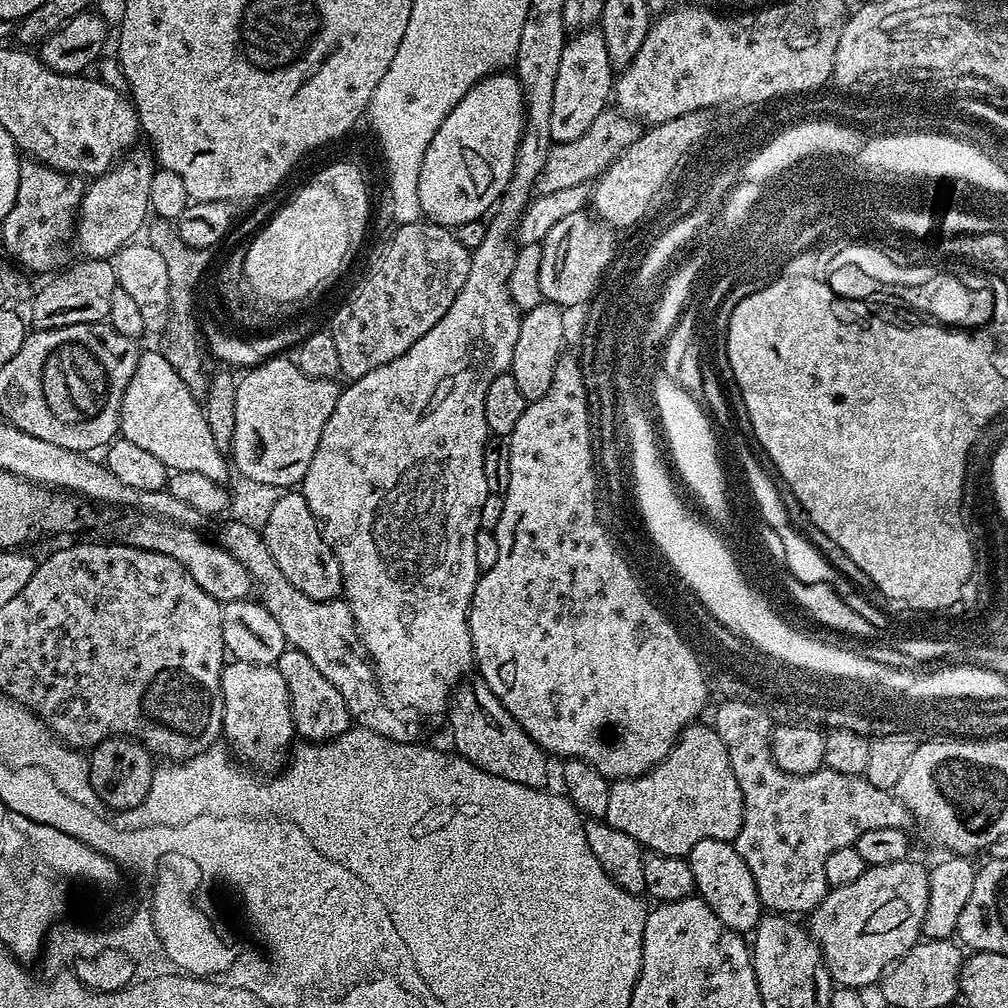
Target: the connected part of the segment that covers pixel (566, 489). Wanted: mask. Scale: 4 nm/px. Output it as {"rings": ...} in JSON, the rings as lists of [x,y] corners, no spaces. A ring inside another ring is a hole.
{"rings":[[[564,354],[564,355],[561,355],[561,358],[560,358],[560,361],[559,361],[559,362],[558,362],[558,366],[556,366],[556,367],[555,367],[555,368],[554,368],[554,382],[553,382],[553,383],[552,383],[552,388],[551,388],[551,389],[550,389],[550,390],[546,390],[546,394],[542,394],[542,398],[538,398],[538,399],[537,399],[537,400],[534,400],[534,401],[531,401],[531,403],[532,403],[532,405],[533,405],[533,406],[534,406],[534,412],[544,412],[544,414],[546,414],[546,412],[550,412],[550,414],[552,414],[552,408],[558,408],[558,404],[560,404],[560,410],[558,410],[558,414],[560,414],[560,412],[562,412],[562,410],[568,410],[568,414],[566,414],[566,416],[568,416],[568,418],[570,418],[570,420],[574,420],[574,422],[572,422],[572,424],[574,424],[574,426],[576,426],[576,428],[574,428],[574,430],[570,430],[570,432],[572,432],[572,434],[564,434],[564,436],[560,436],[560,438],[526,438],[526,422],[524,422],[524,424],[518,424],[518,426],[514,426],[514,430],[513,430],[513,431],[512,431],[512,434],[511,434],[511,436],[509,436],[509,437],[507,437],[507,441],[508,441],[508,449],[509,449],[509,450],[510,450],[510,482],[509,482],[509,483],[508,483],[508,491],[507,491],[507,492],[505,492],[505,493],[503,493],[503,498],[504,498],[504,505],[503,505],[503,506],[502,506],[502,518],[498,518],[498,526],[497,526],[497,527],[496,527],[496,529],[494,529],[494,531],[495,531],[495,533],[496,533],[496,541],[497,541],[497,542],[498,542],[498,562],[494,562],[494,566],[490,566],[490,570],[486,570],[486,571],[485,571],[485,572],[481,572],[481,573],[480,573],[480,579],[479,579],[479,580],[477,580],[477,581],[476,581],[476,589],[475,589],[475,590],[474,590],[474,594],[473,594],[473,595],[472,595],[472,601],[471,601],[471,602],[470,602],[470,610],[469,610],[469,611],[468,611],[468,625],[469,625],[469,626],[470,626],[470,638],[471,638],[471,639],[472,639],[472,654],[473,654],[473,657],[474,657],[474,664],[475,664],[475,667],[476,667],[476,668],[477,668],[477,669],[478,669],[478,676],[479,676],[479,679],[481,679],[481,680],[483,680],[483,681],[484,681],[484,684],[485,684],[485,685],[486,685],[486,686],[490,686],[490,690],[491,690],[491,691],[492,691],[492,693],[493,693],[493,694],[495,694],[495,695],[496,695],[496,697],[497,697],[497,698],[498,698],[498,702],[502,702],[502,706],[506,706],[506,710],[510,710],[510,714],[511,714],[511,715],[512,715],[512,716],[513,716],[513,717],[514,717],[514,719],[516,719],[516,721],[517,721],[517,722],[519,722],[519,723],[520,723],[520,725],[521,725],[521,726],[522,726],[522,730],[526,730],[526,734],[530,734],[530,738],[534,738],[534,742],[535,742],[535,743],[536,743],[536,745],[537,745],[537,746],[538,746],[538,747],[540,747],[540,748],[543,748],[543,749],[544,749],[544,751],[545,751],[545,752],[547,752],[547,753],[548,753],[548,755],[549,755],[549,757],[552,757],[552,758],[556,758],[556,756],[560,756],[560,757],[559,757],[559,758],[567,758],[567,759],[569,759],[569,760],[585,760],[585,761],[586,761],[586,762],[590,762],[590,766],[594,766],[594,770],[598,770],[598,771],[599,771],[599,772],[600,772],[600,773],[602,773],[602,775],[603,775],[603,776],[606,776],[606,777],[608,777],[608,779],[609,779],[609,781],[613,781],[613,780],[632,780],[632,779],[633,779],[633,778],[635,778],[635,777],[636,777],[636,776],[644,776],[644,775],[645,775],[645,774],[647,774],[647,772],[649,772],[649,771],[650,771],[650,770],[651,770],[651,769],[652,769],[652,768],[653,768],[653,767],[654,767],[654,766],[658,766],[658,765],[659,765],[659,764],[661,764],[661,763],[662,763],[662,761],[663,761],[663,760],[664,760],[664,759],[665,759],[665,758],[666,758],[666,754],[670,754],[670,750],[671,750],[671,749],[672,749],[672,748],[673,748],[673,746],[675,746],[675,745],[676,745],[676,742],[677,742],[677,740],[679,740],[679,739],[680,739],[680,736],[681,736],[681,734],[682,734],[682,733],[683,733],[683,732],[684,732],[684,730],[685,730],[685,728],[687,728],[687,727],[688,727],[688,725],[689,725],[689,724],[691,724],[691,723],[693,723],[693,721],[695,721],[695,720],[696,720],[696,719],[697,719],[697,717],[699,717],[699,716],[696,716],[696,715],[698,715],[698,714],[699,714],[699,712],[700,712],[700,711],[702,711],[702,710],[703,710],[703,708],[704,708],[704,703],[706,703],[706,702],[707,702],[707,700],[708,700],[708,696],[709,696],[709,697],[710,697],[710,689],[709,689],[709,684],[708,684],[708,683],[707,683],[707,681],[706,681],[706,680],[705,680],[705,678],[704,678],[704,672],[703,672],[703,668],[702,668],[702,666],[701,666],[701,665],[700,665],[700,664],[699,664],[699,660],[698,660],[698,658],[696,658],[696,657],[695,657],[695,654],[694,654],[694,653],[692,653],[692,648],[691,648],[691,646],[690,646],[690,645],[689,645],[689,644],[688,644],[688,643],[687,643],[687,641],[686,641],[686,640],[685,640],[685,639],[684,639],[684,637],[683,637],[683,636],[681,636],[681,634],[680,634],[680,633],[679,633],[679,632],[678,632],[678,630],[676,630],[676,629],[675,629],[675,626],[674,626],[674,625],[673,625],[673,624],[672,624],[672,623],[671,623],[671,621],[669,621],[669,620],[668,620],[668,618],[667,618],[667,617],[666,617],[666,616],[665,616],[665,614],[664,614],[664,612],[663,612],[663,610],[662,610],[662,609],[660,609],[660,608],[658,608],[658,607],[657,607],[657,606],[656,606],[656,604],[654,604],[654,602],[648,602],[648,598],[646,598],[646,595],[645,595],[645,594],[644,594],[644,592],[642,592],[642,586],[644,586],[644,584],[650,584],[650,582],[652,582],[652,576],[650,576],[650,574],[652,574],[652,572],[648,572],[648,570],[652,570],[652,558],[648,558],[648,556],[644,556],[644,554],[642,554],[642,550],[638,550],[638,548],[640,548],[640,544],[646,544],[646,542],[648,542],[648,544],[652,544],[652,538],[653,538],[653,535],[651,535],[651,534],[647,534],[647,535],[646,535],[646,536],[642,536],[642,532],[640,532],[640,530],[642,530],[642,528],[638,528],[638,524],[642,524],[642,522],[646,522],[646,514],[644,514],[644,510],[641,510],[641,508],[640,508],[640,505],[639,505],[639,503],[638,503],[638,502],[636,502],[636,503],[635,503],[635,504],[624,504],[624,502],[630,502],[630,500],[637,500],[637,498],[620,498],[620,495],[621,495],[621,494],[622,494],[622,493],[623,493],[623,492],[624,492],[624,491],[625,491],[625,490],[626,490],[626,486],[625,486],[625,485],[617,485],[617,486],[613,486],[613,485],[607,485],[607,486],[592,486],[592,476],[590,476],[590,475],[589,475],[589,461],[588,461],[588,439],[589,439],[589,438],[588,438],[588,430],[589,430],[589,428],[584,428],[584,401],[585,401],[585,400],[587,400],[587,399],[589,399],[589,398],[590,398],[590,389],[589,389],[589,388],[588,388],[588,387],[587,387],[587,385],[585,385],[585,384],[584,384],[584,376],[583,376],[583,370],[582,370],[582,368],[581,368],[581,361],[580,361],[580,360],[579,360],[579,359],[577,359],[577,357],[576,357],[576,356],[575,356],[575,355],[574,355],[574,357],[572,357],[572,356],[568,356],[568,355],[569,355],[569,354]]]}

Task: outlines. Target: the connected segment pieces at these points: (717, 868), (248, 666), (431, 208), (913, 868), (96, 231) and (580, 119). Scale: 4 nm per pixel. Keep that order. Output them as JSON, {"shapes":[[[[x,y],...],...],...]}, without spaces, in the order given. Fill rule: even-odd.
{"shapes":[[[[706,838],[689,850],[686,859],[690,870],[694,870],[696,892],[710,906],[710,910],[714,910],[714,914],[718,914],[718,918],[722,918],[730,930],[741,934],[751,933],[762,919],[762,905],[758,898],[758,886],[754,886],[754,874],[750,874],[750,866],[742,862],[742,854],[738,854],[735,843]]],[[[232,660],[225,663],[222,670],[222,698],[224,699],[223,739],[236,745],[240,755],[245,756],[246,761],[265,761],[268,769],[278,767],[279,762],[289,753],[290,733],[296,729],[290,714],[290,694],[286,678],[282,678],[280,671],[271,664],[258,666],[250,662]]],[[[497,74],[478,81],[464,95],[462,102],[458,102],[458,106],[454,106],[454,110],[446,114],[446,122],[438,126],[434,138],[430,138],[430,146],[426,146],[426,158],[422,158],[422,174],[418,174],[421,213],[431,223],[453,230],[462,226],[462,222],[474,222],[487,217],[514,174],[514,162],[523,133],[524,96],[520,92],[520,81],[515,75]]],[[[915,858],[907,860],[899,860],[898,862],[886,862],[886,866],[868,866],[865,867],[856,881],[850,882],[846,886],[832,886],[829,887],[828,892],[822,898],[822,902],[814,911],[810,913],[810,931],[817,944],[819,944],[824,961],[828,967],[828,973],[832,975],[833,981],[842,988],[855,988],[857,990],[871,989],[873,985],[879,981],[880,977],[900,960],[913,946],[921,939],[924,930],[924,919],[926,918],[926,906],[930,902],[930,878],[928,877],[929,869],[923,868]]],[[[129,151],[104,175],[95,177],[84,189],[84,197],[76,217],[74,240],[75,243],[80,243],[85,257],[108,260],[115,256],[125,244],[135,241],[139,232],[141,235],[149,219],[150,182],[158,165],[151,151],[136,151]]],[[[600,30],[577,31],[565,43],[558,78],[554,78],[554,103],[550,109],[550,134],[557,144],[574,142],[586,134],[594,118],[609,107],[614,92],[614,69],[606,52],[604,33]]]]}

